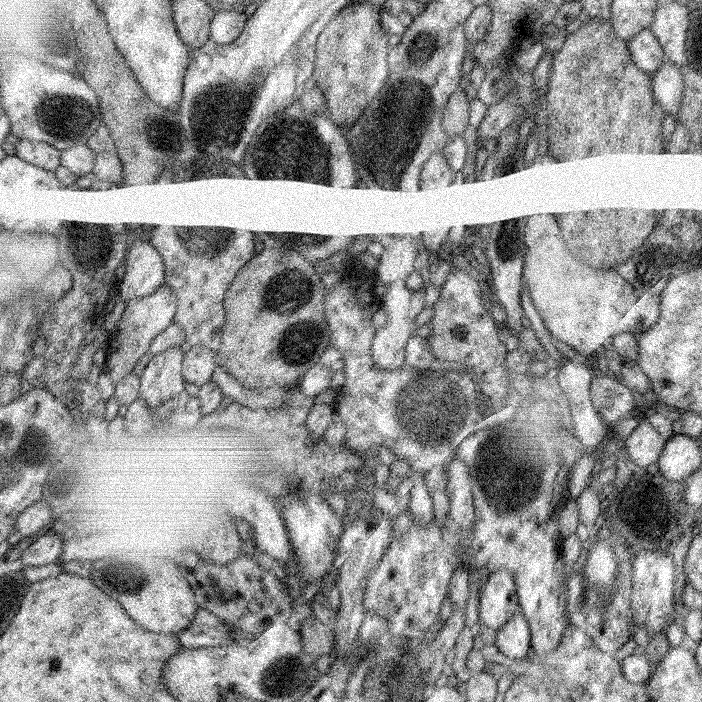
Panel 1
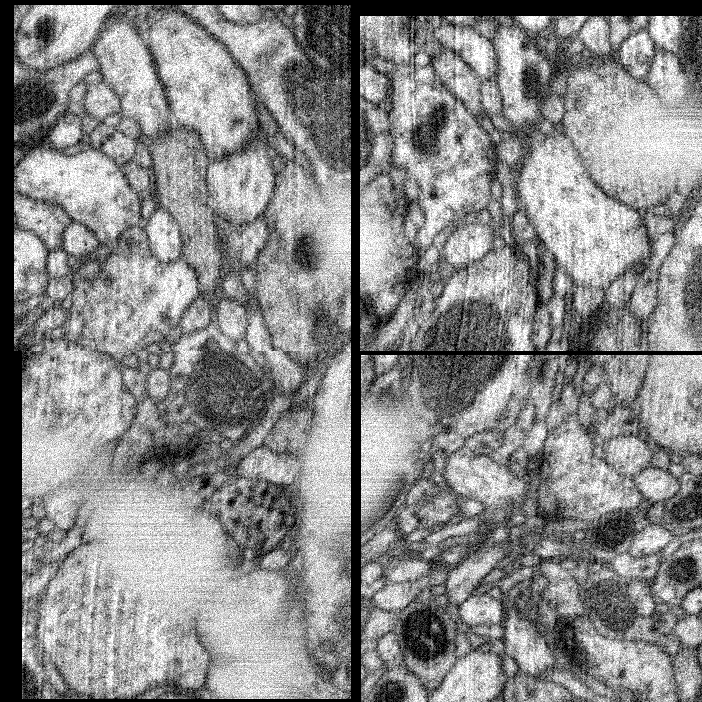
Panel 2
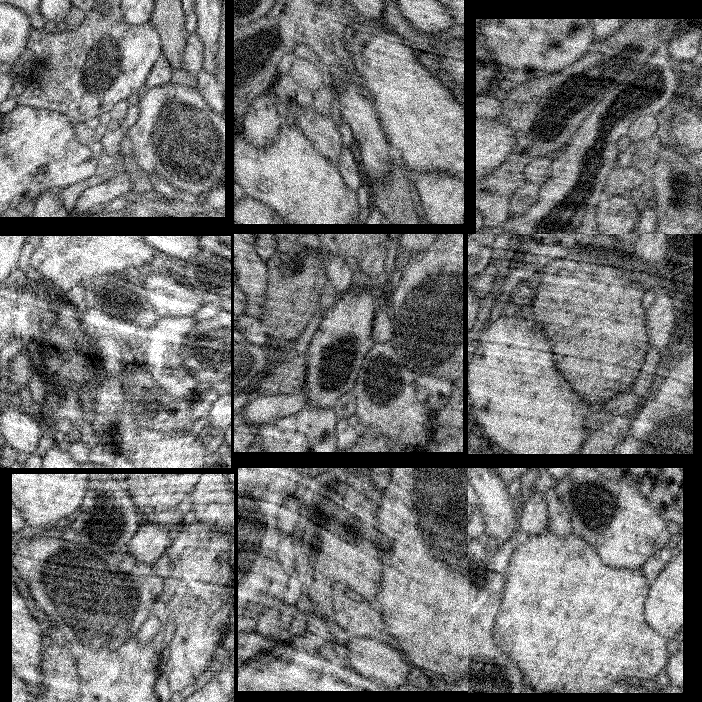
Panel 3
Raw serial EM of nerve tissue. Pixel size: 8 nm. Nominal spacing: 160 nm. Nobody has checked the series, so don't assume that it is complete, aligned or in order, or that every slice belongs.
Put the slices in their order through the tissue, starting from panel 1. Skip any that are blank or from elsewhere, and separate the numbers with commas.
1, 2, 3

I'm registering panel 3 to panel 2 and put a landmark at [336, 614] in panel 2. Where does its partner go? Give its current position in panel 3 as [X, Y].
[577, 168]

